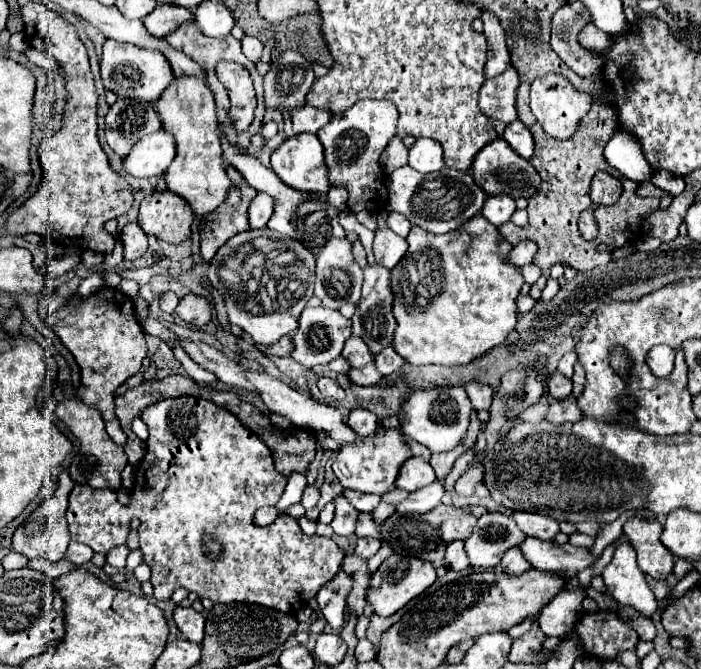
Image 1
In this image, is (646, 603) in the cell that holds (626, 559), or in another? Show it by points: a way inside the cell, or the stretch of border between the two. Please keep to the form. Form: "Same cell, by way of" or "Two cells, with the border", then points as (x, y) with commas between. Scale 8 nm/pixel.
Same cell, by way of (632, 582)

